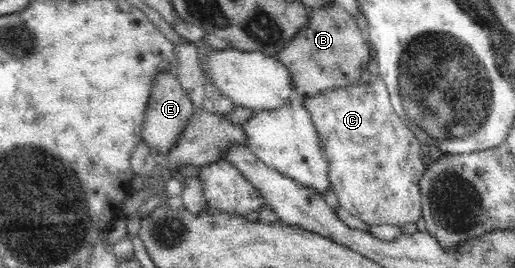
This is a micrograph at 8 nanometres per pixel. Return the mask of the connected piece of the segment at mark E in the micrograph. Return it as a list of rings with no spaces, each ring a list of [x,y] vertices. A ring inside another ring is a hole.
[[[170,70],[160,73],[151,86],[151,97],[146,109],[146,116],[142,130],[142,140],[147,146],[163,155],[171,154],[171,148],[179,142],[186,130],[191,117],[197,111],[190,97],[185,93],[181,83]]]

